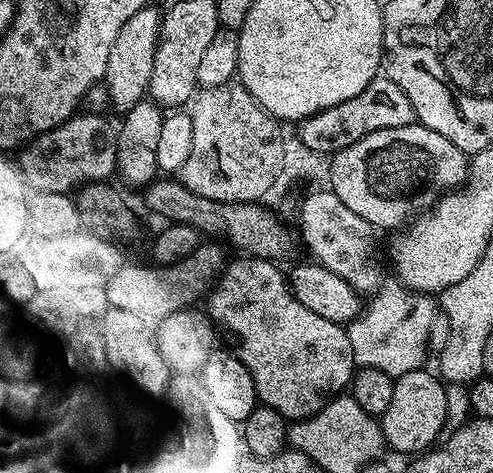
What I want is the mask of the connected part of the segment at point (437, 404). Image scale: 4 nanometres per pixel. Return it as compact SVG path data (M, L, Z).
M421 369L395 376L390 406L378 419L385 444L407 457L429 450L437 442L443 422L446 421L445 384L433 372L432 375L428 369Z

